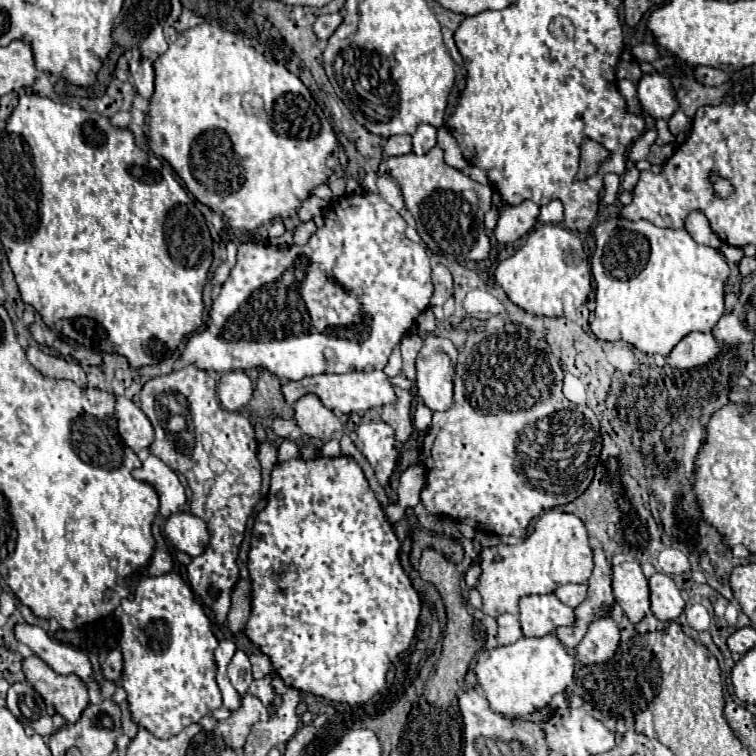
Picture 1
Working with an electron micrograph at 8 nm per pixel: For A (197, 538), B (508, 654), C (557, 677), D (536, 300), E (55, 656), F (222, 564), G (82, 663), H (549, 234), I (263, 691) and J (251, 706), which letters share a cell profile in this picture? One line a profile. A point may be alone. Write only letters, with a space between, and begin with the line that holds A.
A
B C
D H
E G
F
I
J

